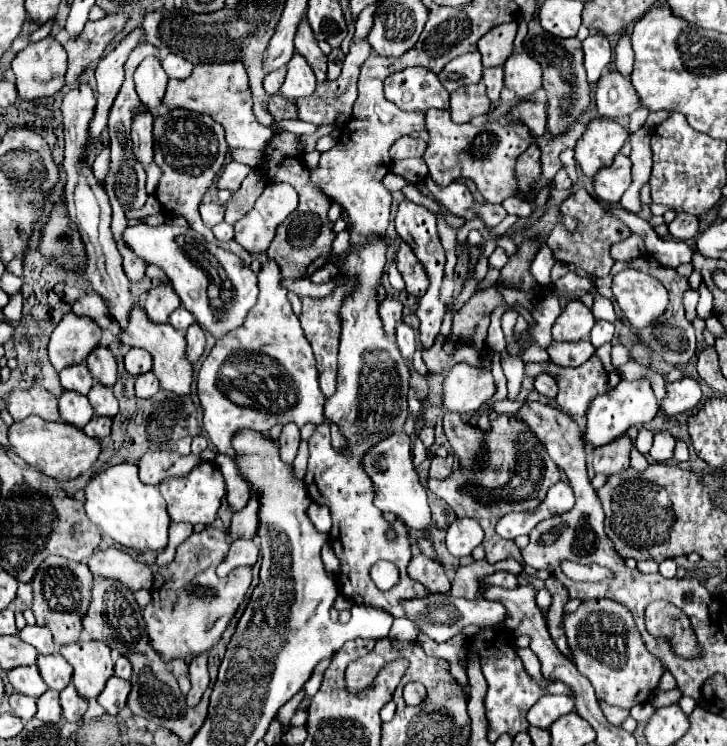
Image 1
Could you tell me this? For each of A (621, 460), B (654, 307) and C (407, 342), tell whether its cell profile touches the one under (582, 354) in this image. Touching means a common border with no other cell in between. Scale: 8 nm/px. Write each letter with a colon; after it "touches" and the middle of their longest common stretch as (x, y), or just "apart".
A: apart
B: apart
C: apart

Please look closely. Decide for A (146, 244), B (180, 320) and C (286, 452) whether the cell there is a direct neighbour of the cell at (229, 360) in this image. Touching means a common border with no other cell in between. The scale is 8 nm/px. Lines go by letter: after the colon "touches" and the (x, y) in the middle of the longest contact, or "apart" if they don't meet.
A: touches (247, 313)
B: apart
C: touches (292, 423)

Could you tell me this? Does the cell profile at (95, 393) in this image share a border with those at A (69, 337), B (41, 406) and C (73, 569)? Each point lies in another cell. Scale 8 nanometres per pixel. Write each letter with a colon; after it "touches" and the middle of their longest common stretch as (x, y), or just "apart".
A: apart
B: apart
C: apart

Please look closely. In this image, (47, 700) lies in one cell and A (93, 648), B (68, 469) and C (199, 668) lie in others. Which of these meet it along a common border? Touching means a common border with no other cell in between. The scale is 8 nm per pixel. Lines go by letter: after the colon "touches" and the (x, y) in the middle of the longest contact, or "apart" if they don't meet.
A: apart
B: apart
C: apart

